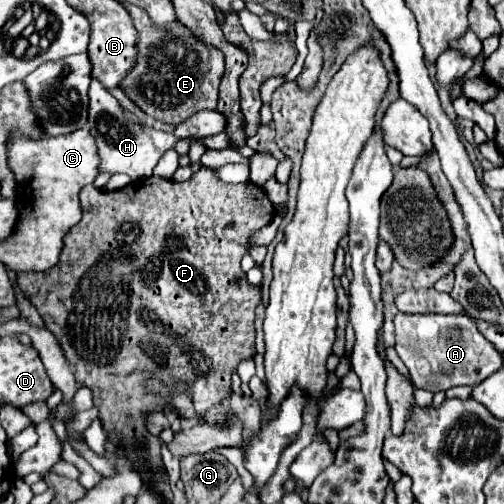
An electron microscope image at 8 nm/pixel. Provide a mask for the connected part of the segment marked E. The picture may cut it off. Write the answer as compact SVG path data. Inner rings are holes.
M124 5L138 31L138 65L132 69L130 77L122 83L126 95L150 117L178 125L182 119L194 115L202 109L212 109L218 97L218 85L224 73L224 57L218 49L202 45L194 35L182 27L182 23L170 25L170 29L158 29L134 5Z

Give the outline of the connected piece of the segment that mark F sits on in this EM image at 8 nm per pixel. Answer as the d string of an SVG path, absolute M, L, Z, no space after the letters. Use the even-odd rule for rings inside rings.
M200 169L198 173L194 173L188 181L184 183L176 183L170 179L160 179L160 177L148 177L148 179L138 179L130 185L126 185L124 189L118 191L100 191L94 185L86 185L80 191L80 205L82 205L82 221L76 223L68 235L64 237L64 249L60 255L60 261L46 269L46 271L24 271L16 275L16 285L20 287L20 291L26 295L26 299L38 309L40 317L44 319L46 329L50 329L50 333L58 339L66 359L76 367L74 375L76 381L80 385L86 385L94 391L94 405L100 409L100 419L104 423L104 429L114 429L114 433L124 433L124 437L118 437L118 441L122 441L128 457L132 457L132 461L136 463L138 471L142 473L142 481L146 479L146 473L150 473L152 469L156 469L156 465L162 465L162 461L158 461L158 453L156 453L156 437L152 437L146 429L146 415L160 411L160 413L174 413L176 409L168 405L168 401L164 397L160 397L158 393L152 393L146 389L146 381L148 379L158 379L166 385L170 385L170 389L180 387L180 391L184 389L190 397L192 397L192 405L194 411L198 415L208 413L212 407L220 405L222 399L230 397L232 393L232 373L236 373L238 365L242 359L250 359L256 355L254 349L254 339L256 339L256 331L254 331L254 311L260 305L260 287L258 285L250 285L246 273L240 269L240 261L248 249L248 241L250 237L262 229L264 225L268 225L274 217L274 205L272 201L266 197L264 189L254 185L254 183L222 183L212 169Z

